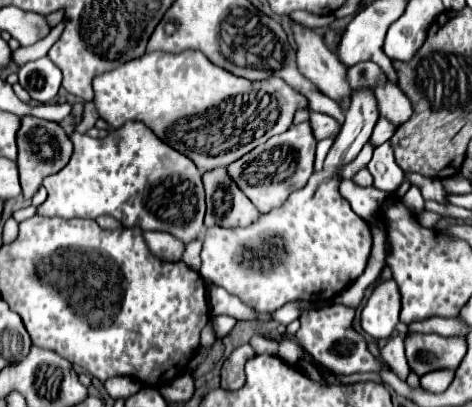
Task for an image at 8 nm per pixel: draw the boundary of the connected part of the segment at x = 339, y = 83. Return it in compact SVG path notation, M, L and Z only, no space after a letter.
M294 25L294 37L298 43L298 69L302 75L314 81L322 93L336 103L348 99L352 95L348 69L338 61L336 53L324 45L322 37L300 25Z

